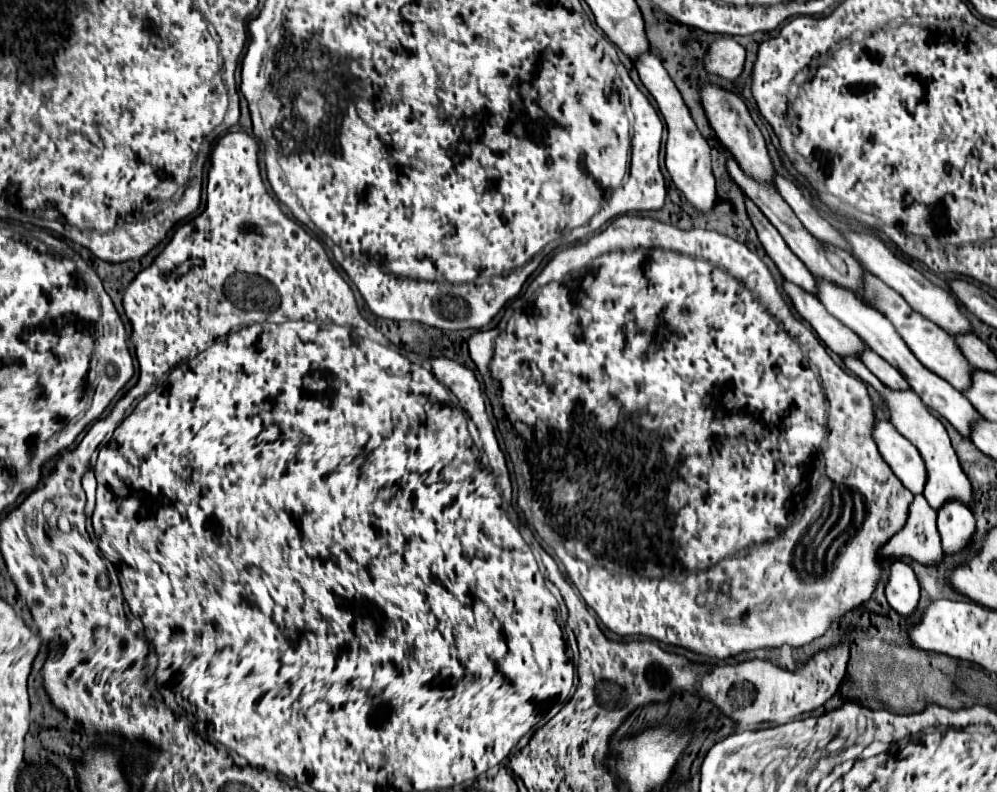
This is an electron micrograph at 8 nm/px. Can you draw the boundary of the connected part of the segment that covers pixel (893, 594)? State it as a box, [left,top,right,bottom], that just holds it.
[885,561,919,617]

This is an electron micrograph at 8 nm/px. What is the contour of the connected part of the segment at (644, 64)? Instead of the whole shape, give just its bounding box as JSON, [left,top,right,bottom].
[633,51,717,213]

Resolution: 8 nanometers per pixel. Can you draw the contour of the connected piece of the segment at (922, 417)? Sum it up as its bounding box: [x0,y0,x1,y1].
[843,357,971,509]

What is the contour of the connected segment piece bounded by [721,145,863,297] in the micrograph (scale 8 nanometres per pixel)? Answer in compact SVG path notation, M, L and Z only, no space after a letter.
M725 145L723 153L725 153L725 163L727 163L727 171L733 177L733 181L741 187L741 191L763 211L763 215L771 221L771 225L781 233L781 237L785 239L785 243L789 245L789 249L807 265L807 269L817 275L817 277L825 277L841 287L847 287L851 291L857 293L859 297L859 283L861 283L861 265L857 259L853 259L853 255L849 255L847 251L839 249L839 247L829 247L825 243L821 243L819 239L813 239L813 235L809 235L809 231L805 231L805 227L801 225L801 221L795 217L795 213L791 211L791 207L781 199L781 195L777 193L775 187L765 187L765 183L753 183L753 179L749 179L747 175L741 175L741 167L737 167L737 159L733 159L733 153L729 153L729 149Z

